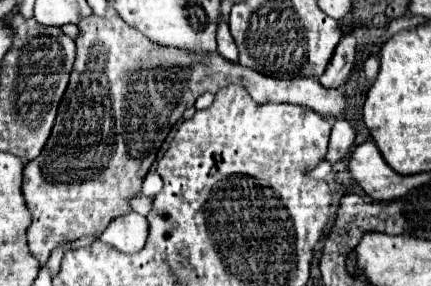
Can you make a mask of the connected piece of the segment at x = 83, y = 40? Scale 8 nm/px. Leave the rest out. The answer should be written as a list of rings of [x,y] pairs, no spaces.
[[[88,16],[78,22],[80,36],[76,38],[76,62],[70,74],[68,90],[58,106],[58,116],[52,134],[42,148],[40,156],[30,160],[24,168],[22,194],[30,210],[32,222],[26,232],[28,248],[34,258],[48,258],[50,252],[70,240],[82,236],[100,234],[114,218],[130,212],[130,200],[142,194],[142,180],[148,174],[156,154],[172,130],[182,118],[182,112],[194,106],[196,98],[204,92],[218,92],[230,82],[244,86],[256,104],[288,102],[312,108],[320,116],[332,120],[350,112],[350,98],[340,88],[326,88],[314,76],[296,78],[270,78],[256,70],[244,68],[238,62],[230,62],[220,54],[200,54],[194,50],[162,46],[148,40],[142,32],[128,26],[116,16]]]

